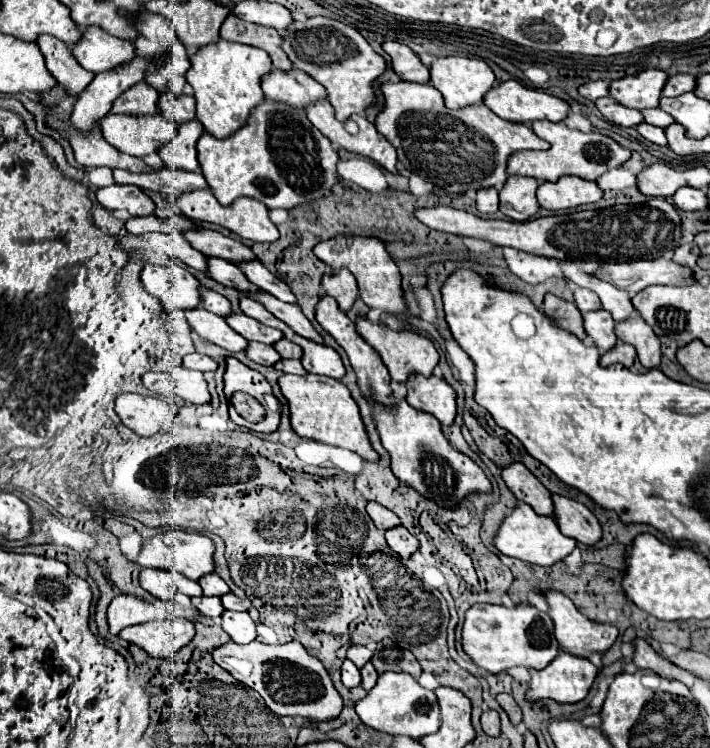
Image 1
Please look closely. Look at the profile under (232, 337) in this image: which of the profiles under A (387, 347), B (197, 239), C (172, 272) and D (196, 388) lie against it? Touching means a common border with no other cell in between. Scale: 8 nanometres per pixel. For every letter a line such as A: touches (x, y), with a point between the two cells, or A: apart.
A: apart
B: apart
C: touches (191, 308)
D: apart

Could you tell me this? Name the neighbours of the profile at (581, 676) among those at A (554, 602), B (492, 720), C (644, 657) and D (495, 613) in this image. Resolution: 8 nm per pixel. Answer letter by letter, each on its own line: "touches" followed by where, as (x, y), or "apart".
A: touches (575, 655)
B: apart
C: apart
D: touches (546, 666)

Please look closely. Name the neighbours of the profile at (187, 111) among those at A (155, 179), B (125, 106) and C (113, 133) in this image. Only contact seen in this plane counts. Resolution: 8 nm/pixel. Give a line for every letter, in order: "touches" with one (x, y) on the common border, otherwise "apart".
A: apart
B: touches (158, 104)
C: touches (168, 119)

